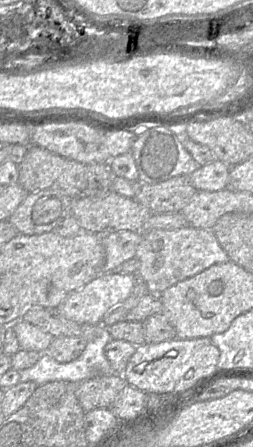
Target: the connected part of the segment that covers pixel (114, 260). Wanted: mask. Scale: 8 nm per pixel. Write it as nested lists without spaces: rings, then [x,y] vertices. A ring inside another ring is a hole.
[[[128,230],[97,235],[101,236],[105,248],[103,272],[116,271],[124,261],[134,258],[143,238],[142,232]]]

